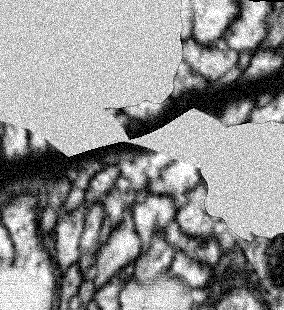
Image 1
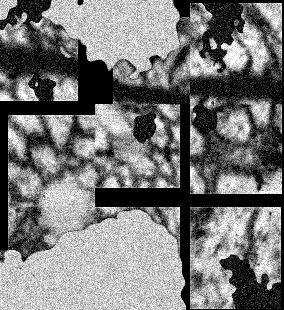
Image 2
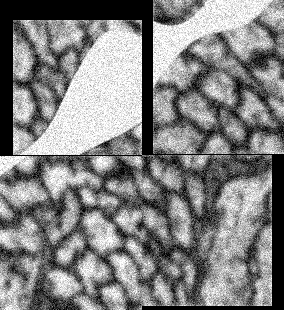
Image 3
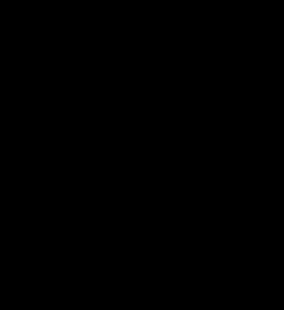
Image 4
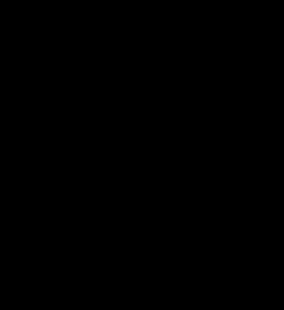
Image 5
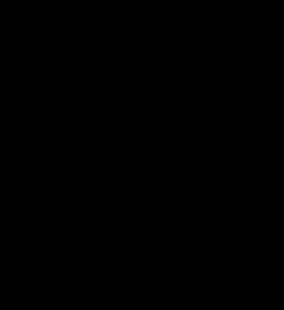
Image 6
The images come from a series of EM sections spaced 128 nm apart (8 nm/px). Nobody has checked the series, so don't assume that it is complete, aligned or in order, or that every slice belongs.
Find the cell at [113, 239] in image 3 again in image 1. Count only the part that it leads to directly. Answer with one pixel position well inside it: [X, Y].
[157, 260]

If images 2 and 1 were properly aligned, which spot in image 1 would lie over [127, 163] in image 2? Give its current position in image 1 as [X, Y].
[116, 175]

